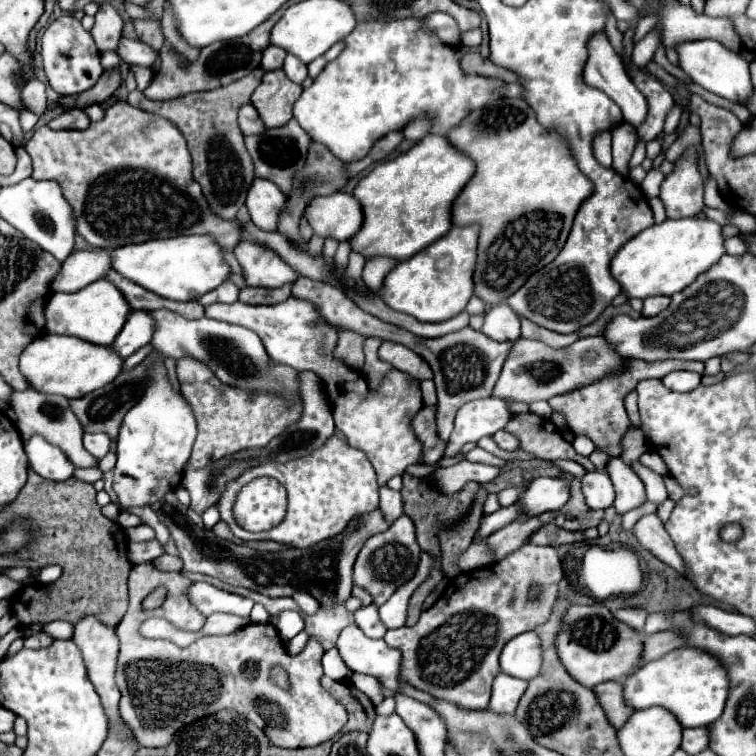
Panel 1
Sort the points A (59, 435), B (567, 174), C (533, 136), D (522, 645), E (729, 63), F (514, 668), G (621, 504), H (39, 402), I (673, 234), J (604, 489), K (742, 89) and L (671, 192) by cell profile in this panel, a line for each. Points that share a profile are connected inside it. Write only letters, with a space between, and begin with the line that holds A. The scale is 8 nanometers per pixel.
A H
B C
D F
E K
G
I
J
L

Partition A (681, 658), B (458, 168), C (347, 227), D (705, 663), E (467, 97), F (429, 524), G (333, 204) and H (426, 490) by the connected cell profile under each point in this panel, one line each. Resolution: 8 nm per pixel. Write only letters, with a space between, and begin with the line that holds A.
A D
B
C G
E
F H

